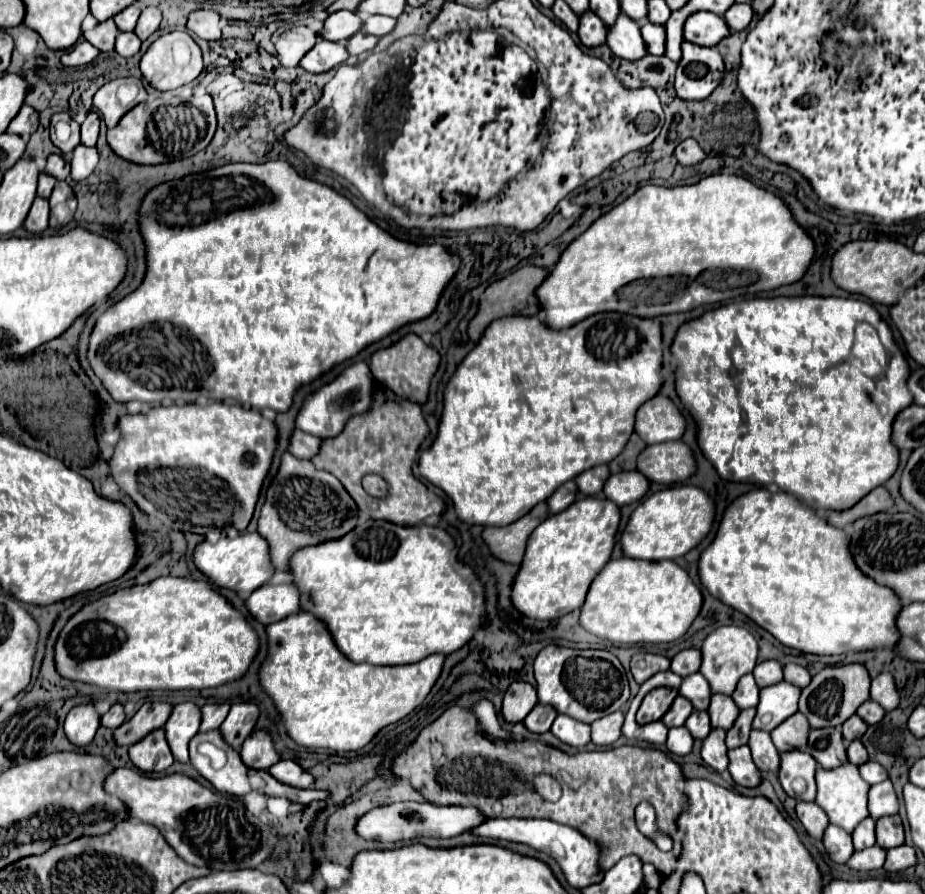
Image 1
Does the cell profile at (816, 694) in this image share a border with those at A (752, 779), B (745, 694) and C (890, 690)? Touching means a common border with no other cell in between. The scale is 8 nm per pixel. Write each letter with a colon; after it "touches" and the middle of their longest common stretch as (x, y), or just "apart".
A: apart
B: apart
C: touches (869, 689)

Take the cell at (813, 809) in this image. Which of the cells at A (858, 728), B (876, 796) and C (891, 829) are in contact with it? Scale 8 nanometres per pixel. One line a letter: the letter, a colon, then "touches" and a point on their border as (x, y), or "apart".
A: apart
B: apart
C: apart

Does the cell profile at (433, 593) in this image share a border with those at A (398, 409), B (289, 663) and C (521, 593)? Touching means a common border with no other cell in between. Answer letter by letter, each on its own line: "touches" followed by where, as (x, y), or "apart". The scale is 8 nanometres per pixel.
A: touches (396, 523)
B: touches (363, 662)
C: apart

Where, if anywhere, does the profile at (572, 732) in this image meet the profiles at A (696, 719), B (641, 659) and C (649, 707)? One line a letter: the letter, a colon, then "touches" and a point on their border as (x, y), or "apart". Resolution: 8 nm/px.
A: apart
B: apart
C: apart

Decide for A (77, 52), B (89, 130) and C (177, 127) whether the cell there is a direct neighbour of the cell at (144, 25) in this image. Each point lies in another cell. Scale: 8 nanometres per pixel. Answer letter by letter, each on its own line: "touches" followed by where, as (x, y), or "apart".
A: apart
B: apart
C: apart

